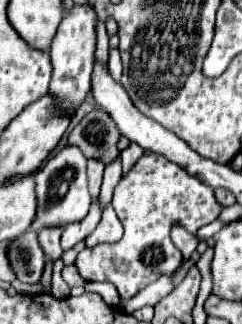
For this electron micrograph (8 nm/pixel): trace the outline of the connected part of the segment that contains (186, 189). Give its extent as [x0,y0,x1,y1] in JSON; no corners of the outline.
[75,153,223,299]

